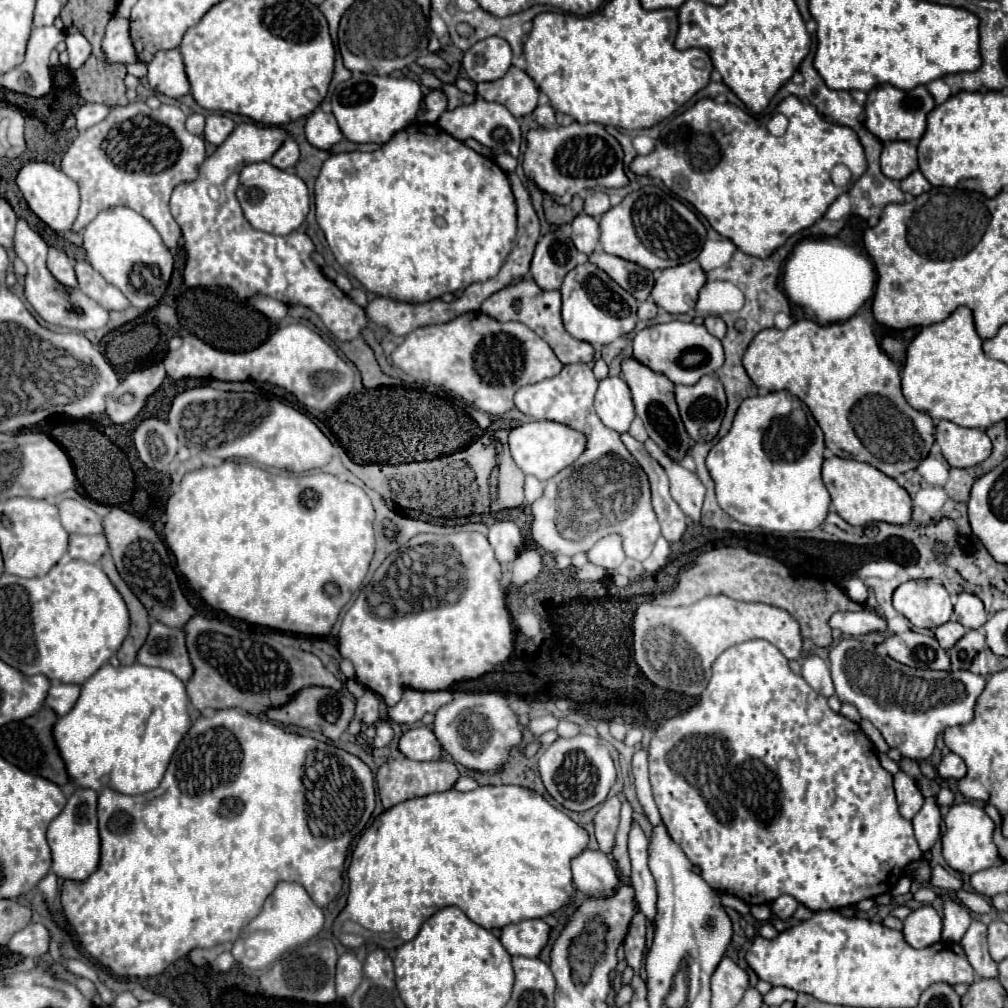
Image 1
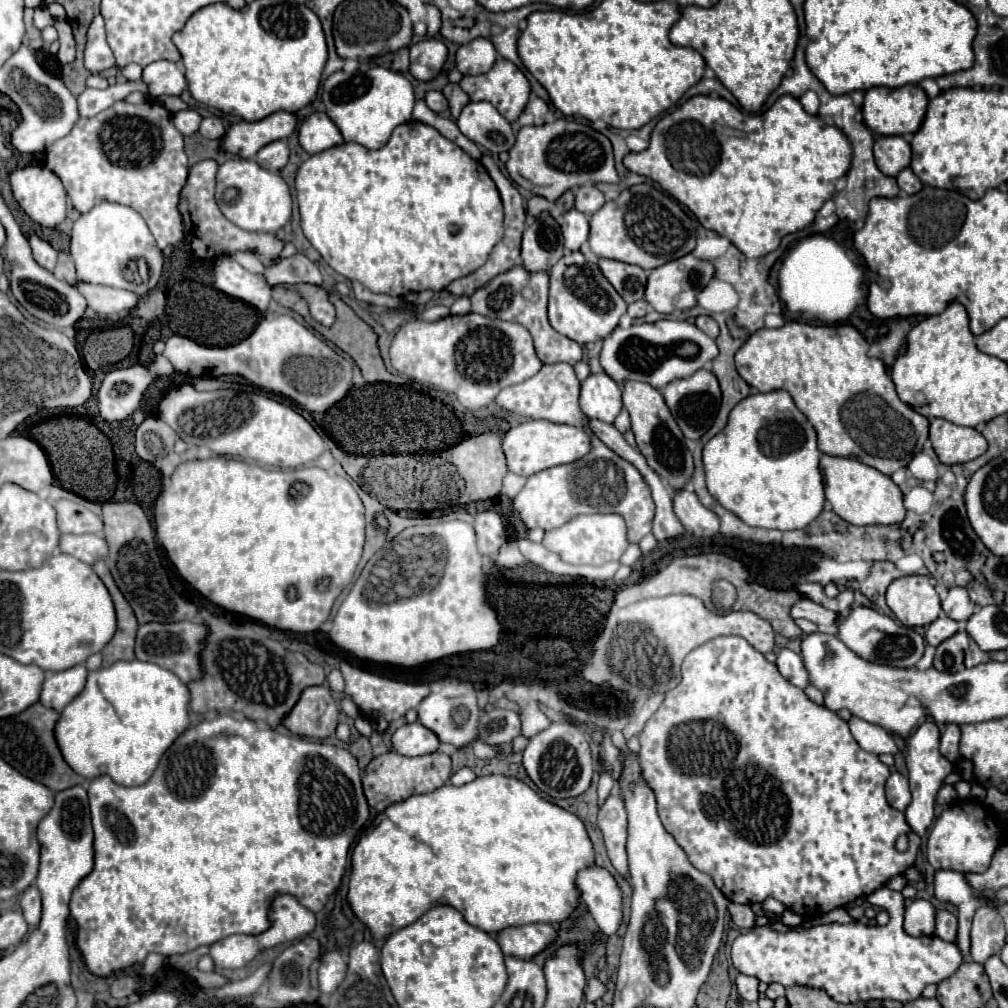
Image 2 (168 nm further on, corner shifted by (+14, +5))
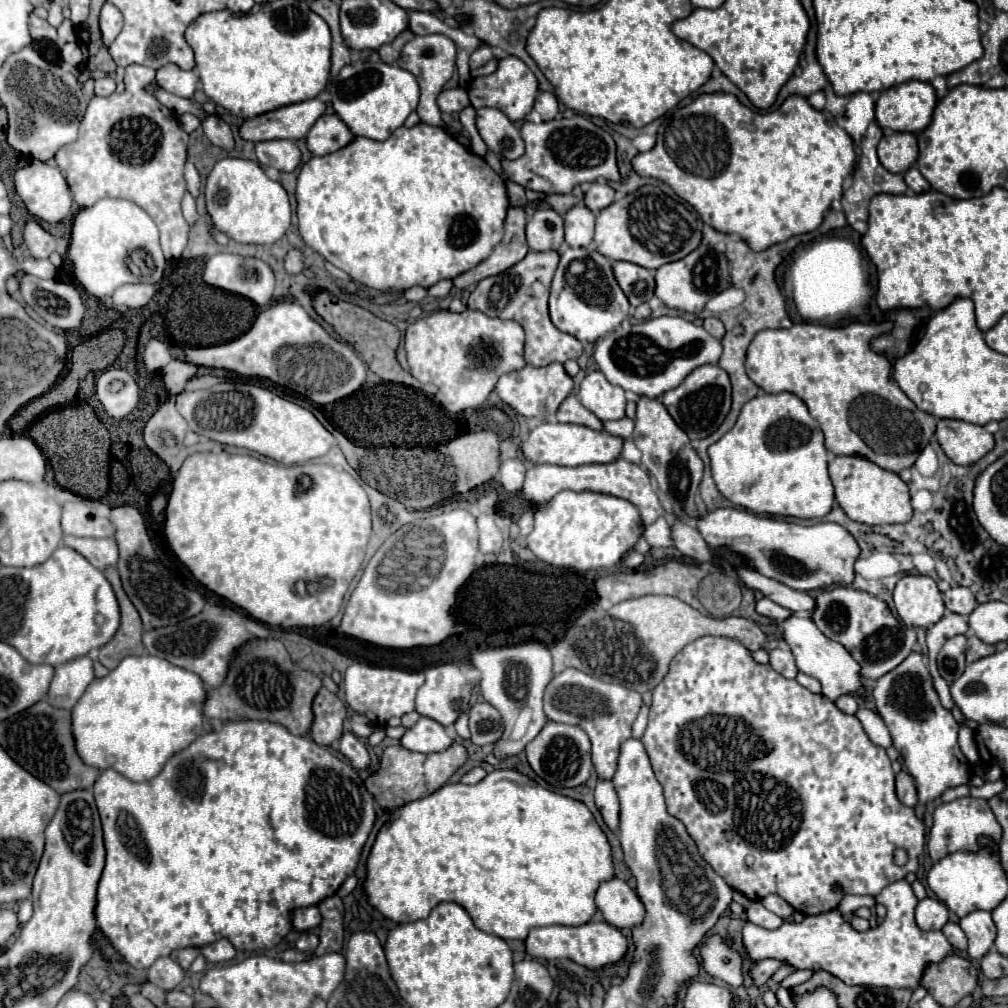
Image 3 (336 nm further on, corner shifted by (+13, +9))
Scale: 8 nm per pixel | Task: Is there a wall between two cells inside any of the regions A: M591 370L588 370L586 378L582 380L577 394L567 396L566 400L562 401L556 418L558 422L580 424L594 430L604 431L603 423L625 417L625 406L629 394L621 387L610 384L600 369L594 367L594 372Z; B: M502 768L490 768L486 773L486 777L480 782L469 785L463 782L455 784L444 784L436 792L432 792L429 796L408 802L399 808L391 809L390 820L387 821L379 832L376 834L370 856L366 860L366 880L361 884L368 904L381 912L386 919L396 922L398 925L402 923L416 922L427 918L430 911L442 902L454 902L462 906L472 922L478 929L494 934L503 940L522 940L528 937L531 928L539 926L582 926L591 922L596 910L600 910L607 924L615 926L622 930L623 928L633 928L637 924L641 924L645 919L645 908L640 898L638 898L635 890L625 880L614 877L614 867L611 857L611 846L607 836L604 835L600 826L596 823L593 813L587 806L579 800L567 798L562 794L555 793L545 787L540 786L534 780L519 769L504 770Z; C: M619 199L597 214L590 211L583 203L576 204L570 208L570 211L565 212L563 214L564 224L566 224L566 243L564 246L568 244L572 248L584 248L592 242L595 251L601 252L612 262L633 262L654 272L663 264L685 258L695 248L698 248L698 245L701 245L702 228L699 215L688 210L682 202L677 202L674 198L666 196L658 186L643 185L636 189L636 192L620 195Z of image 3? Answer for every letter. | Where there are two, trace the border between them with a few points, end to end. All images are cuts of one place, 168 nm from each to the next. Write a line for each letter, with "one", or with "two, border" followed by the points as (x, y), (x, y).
A: two, border (577, 393), (579, 400), (603, 422)
B: two, border (613, 877), (602, 881), (595, 889), (594, 906), (597, 909)
C: two, border (596, 214), (594, 216), (593, 242)

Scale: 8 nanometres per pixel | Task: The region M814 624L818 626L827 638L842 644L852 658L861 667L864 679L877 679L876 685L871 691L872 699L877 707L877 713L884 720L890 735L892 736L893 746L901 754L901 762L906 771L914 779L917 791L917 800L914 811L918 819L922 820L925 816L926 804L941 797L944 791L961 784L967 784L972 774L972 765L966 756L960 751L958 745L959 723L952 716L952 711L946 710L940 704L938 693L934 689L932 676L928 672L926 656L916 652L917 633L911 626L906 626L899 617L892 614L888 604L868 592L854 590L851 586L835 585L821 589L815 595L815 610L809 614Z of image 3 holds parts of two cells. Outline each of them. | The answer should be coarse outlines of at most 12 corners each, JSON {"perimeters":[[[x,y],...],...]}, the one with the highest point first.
{"perimeters":[[[851,586],[815,595],[809,616],[880,679],[918,647],[884,600]],[[912,651],[871,691],[914,811],[967,784],[960,725]]]}

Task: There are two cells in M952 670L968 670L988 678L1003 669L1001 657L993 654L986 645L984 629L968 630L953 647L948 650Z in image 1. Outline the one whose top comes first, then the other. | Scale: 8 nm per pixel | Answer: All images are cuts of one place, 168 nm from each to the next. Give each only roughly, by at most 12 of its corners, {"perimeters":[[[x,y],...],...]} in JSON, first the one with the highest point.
{"perimeters":[[[984,629],[968,630],[948,650],[952,670],[968,670],[986,649]],[[989,648],[975,655],[968,671],[988,678],[1003,669]]]}

